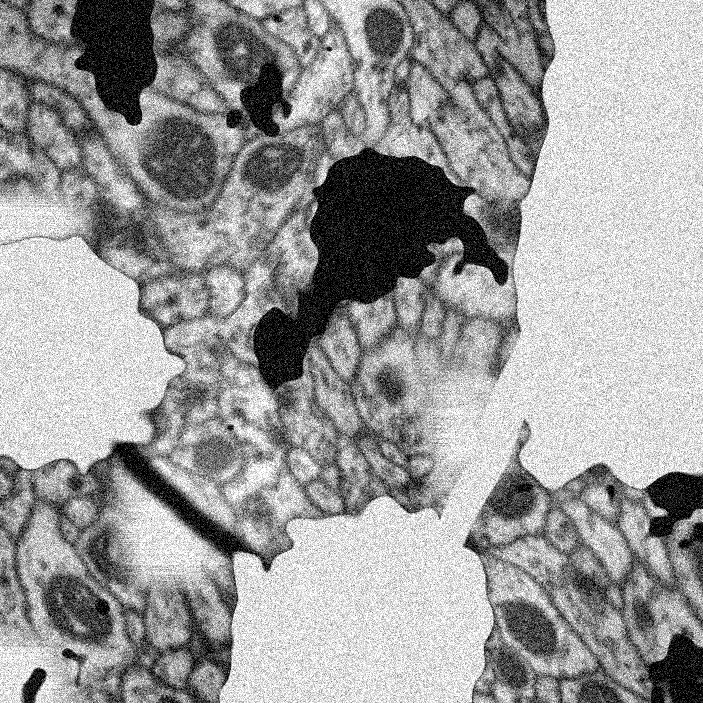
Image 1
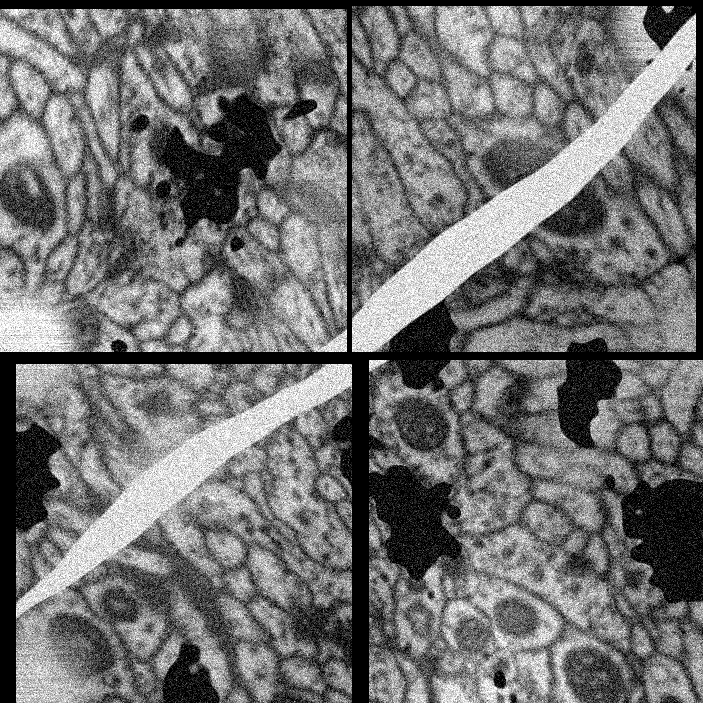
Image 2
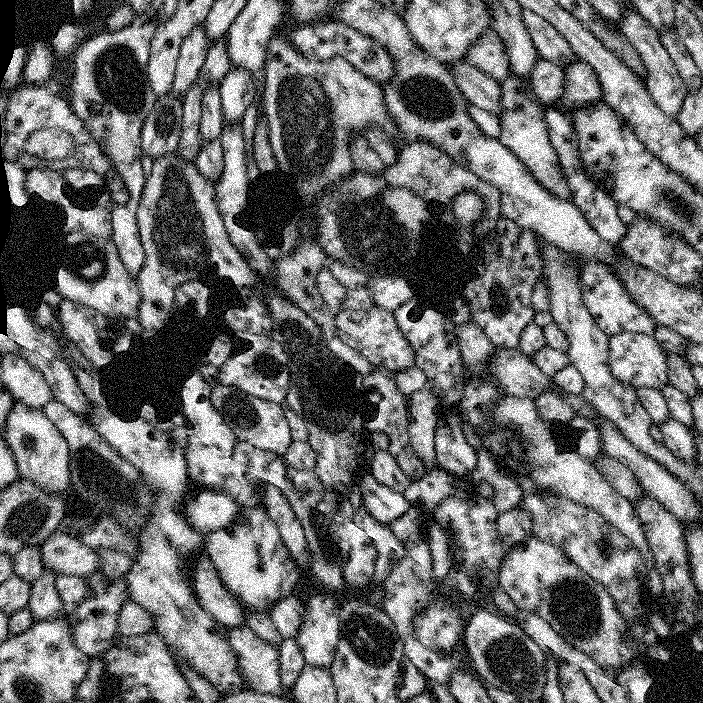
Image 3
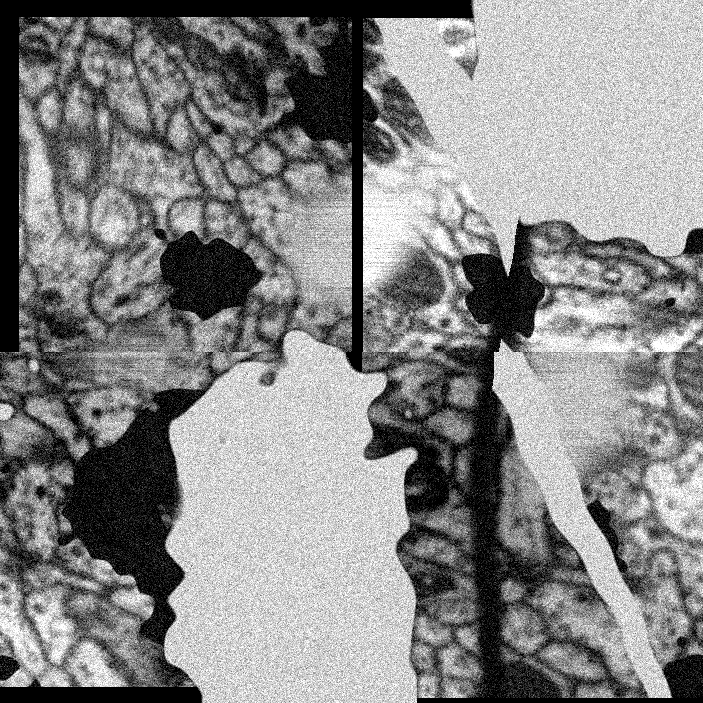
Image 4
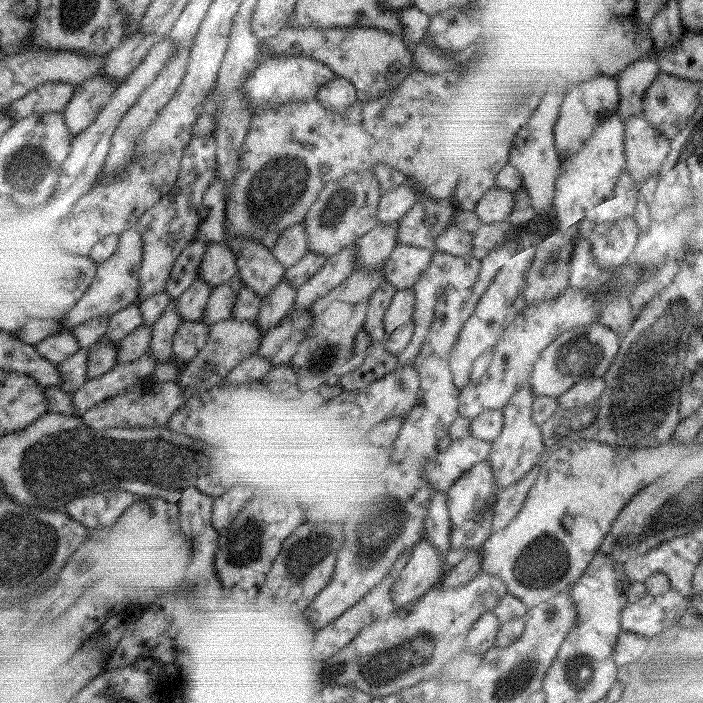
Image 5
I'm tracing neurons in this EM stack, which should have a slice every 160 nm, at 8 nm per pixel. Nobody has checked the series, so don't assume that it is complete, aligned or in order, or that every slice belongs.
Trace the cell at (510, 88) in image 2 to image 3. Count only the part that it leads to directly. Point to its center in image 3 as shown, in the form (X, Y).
(666, 89)

